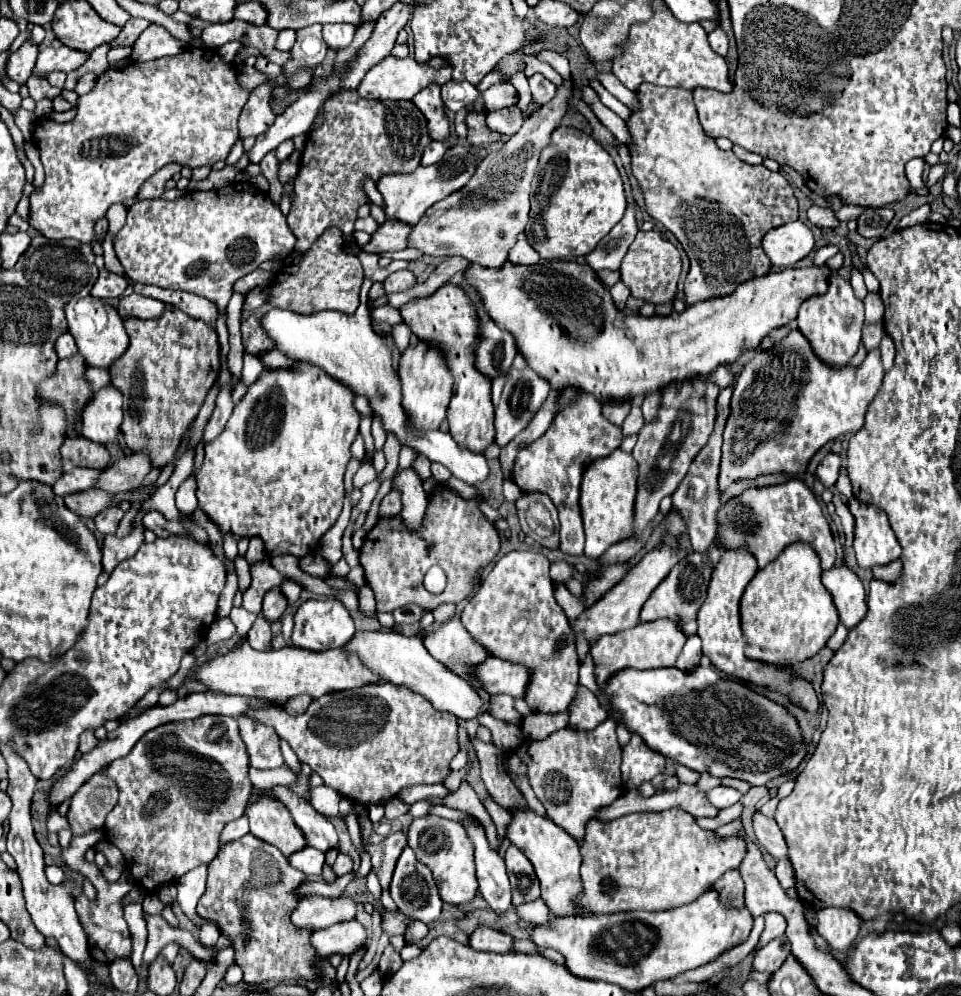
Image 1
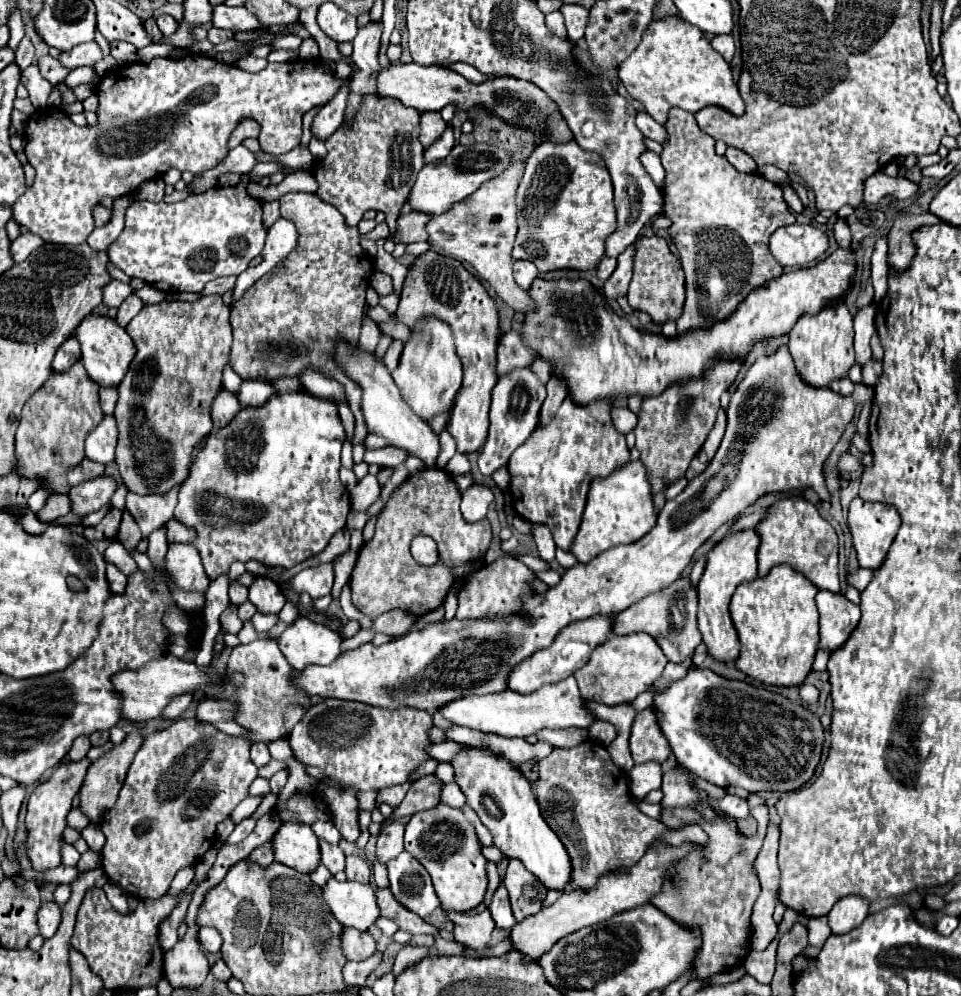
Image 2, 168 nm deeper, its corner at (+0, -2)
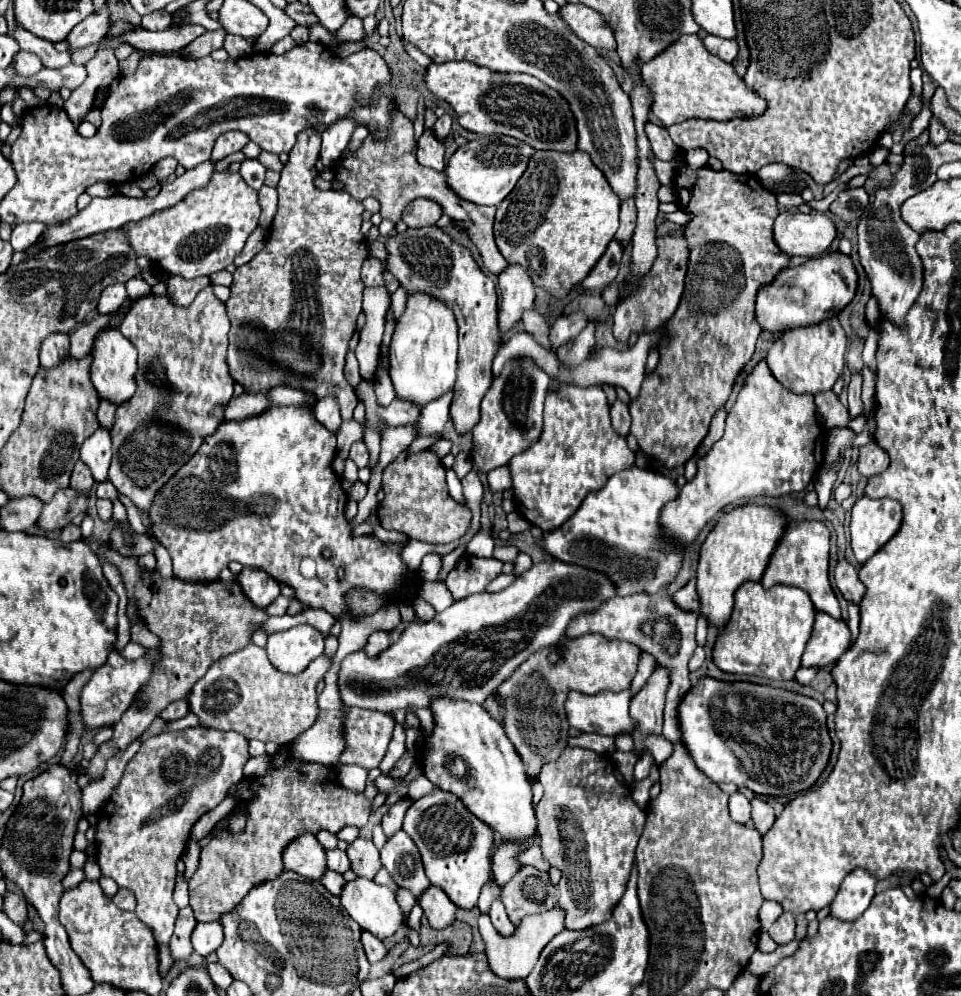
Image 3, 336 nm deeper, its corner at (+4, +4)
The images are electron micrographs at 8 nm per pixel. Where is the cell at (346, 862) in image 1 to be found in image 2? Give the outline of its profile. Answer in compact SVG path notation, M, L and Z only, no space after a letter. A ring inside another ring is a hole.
M348 855L346 857L346 877L350 881L358 881L358 883L368 883L370 879L370 865L356 855Z

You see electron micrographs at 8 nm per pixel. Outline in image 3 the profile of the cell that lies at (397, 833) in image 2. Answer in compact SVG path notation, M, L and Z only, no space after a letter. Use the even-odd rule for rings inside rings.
M404 799L404 801L392 805L392 809L382 817L382 831L386 837L390 837L390 835L398 833L398 829L402 829L402 819L404 819L404 813L410 807L410 803L412 803L412 799Z

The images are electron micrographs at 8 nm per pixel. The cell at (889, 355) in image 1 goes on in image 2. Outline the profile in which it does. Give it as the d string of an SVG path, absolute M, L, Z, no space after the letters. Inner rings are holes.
M868 361L864 367L862 367L862 385L866 387L874 387L878 383L882 375L882 363L880 361Z

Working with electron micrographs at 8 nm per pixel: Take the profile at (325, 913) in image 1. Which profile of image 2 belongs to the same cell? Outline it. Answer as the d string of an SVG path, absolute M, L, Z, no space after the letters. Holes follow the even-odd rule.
M330 879L322 891L324 901L330 905L334 917L342 921L342 925L356 927L360 931L368 931L372 925L376 925L380 907L376 903L372 885L352 881L340 883L336 879Z

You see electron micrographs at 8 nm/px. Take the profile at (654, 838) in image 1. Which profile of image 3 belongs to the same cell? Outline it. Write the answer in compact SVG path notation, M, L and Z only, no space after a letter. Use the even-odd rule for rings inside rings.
M554 905L554 909L550 909L550 911L544 911L544 913L538 913L538 915L526 915L526 919L522 919L522 923L516 927L514 935L504 937L504 935L498 935L494 925L490 923L488 914L480 915L478 927L480 935L484 939L484 945L486 945L490 969L498 977L504 977L504 979L526 979L530 975L530 971L534 969L540 951L548 945L548 941L554 935L558 935L564 929L564 919L566 919L566 915L564 915L562 907Z

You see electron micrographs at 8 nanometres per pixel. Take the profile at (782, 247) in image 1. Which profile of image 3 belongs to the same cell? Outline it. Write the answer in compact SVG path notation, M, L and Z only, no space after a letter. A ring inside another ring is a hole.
M780 213L774 221L774 241L788 255L818 257L836 237L832 219L824 213Z

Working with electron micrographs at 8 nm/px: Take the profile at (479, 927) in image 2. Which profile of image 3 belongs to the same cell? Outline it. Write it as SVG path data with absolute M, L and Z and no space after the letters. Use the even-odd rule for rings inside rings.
M430 885L418 903L422 905L424 915L428 917L430 925L434 929L444 929L456 921L456 917L454 917L456 907L454 907L454 903L450 903L450 899L446 897L446 893L440 887Z

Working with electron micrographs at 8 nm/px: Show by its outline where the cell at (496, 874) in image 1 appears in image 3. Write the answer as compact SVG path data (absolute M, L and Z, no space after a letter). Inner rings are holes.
M496 899L490 907L490 919L492 919L492 925L502 933L502 935L512 935L514 933L514 923L510 923L508 915L506 915L506 907L502 907L502 901Z

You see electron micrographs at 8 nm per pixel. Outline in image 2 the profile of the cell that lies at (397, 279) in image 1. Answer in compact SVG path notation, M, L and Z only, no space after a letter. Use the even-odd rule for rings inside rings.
M376 271L376 273L372 275L372 279L370 279L370 285L372 285L372 289L374 289L378 295L390 295L390 293L392 293L392 279L390 279L390 275L386 275L386 273Z

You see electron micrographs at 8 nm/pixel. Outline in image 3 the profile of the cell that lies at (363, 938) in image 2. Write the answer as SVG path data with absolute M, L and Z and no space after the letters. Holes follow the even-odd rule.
M362 931L362 947L370 963L376 963L386 955L386 947L382 945L382 941L376 935L370 935L368 931Z

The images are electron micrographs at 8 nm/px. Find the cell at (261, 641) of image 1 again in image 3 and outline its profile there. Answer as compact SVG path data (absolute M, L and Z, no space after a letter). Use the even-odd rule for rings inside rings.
M250 643L242 651L230 653L212 663L208 673L192 687L192 695L188 697L190 711L200 717L204 727L236 731L248 741L274 741L278 745L290 743L314 725L318 717L316 685L324 679L330 663L332 657L320 655L310 663L310 667L306 667L306 671L286 675L270 663L264 647Z

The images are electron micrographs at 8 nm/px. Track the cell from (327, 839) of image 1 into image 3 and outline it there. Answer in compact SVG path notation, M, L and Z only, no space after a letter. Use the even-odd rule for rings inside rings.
M340 849L326 851L326 859L328 859L328 869L332 869L336 873L344 873L350 869L350 861L348 861L346 851L340 851Z

